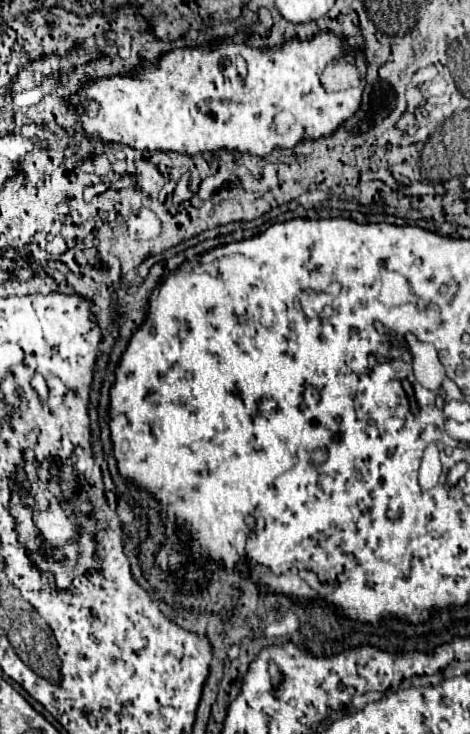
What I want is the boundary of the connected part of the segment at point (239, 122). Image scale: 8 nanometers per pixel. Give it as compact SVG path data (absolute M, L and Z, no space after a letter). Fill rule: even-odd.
M317 31L309 39L285 37L277 47L251 47L249 43L203 43L199 47L171 49L159 59L139 59L137 67L127 73L113 77L89 77L83 81L83 91L95 89L95 99L101 101L101 111L97 117L81 117L79 127L91 137L103 143L123 143L141 151L173 151L197 157L205 151L239 151L249 155L269 155L273 149L293 149L301 141L317 141L321 137L331 137L347 119L351 119L363 105L361 95L365 89L365 75L359 87L349 87L343 91L329 93L323 89L319 77L333 57L341 57L351 51L349 39L333 31ZM279 111L289 111L295 115L295 127L287 133L277 133L271 129L273 117Z

